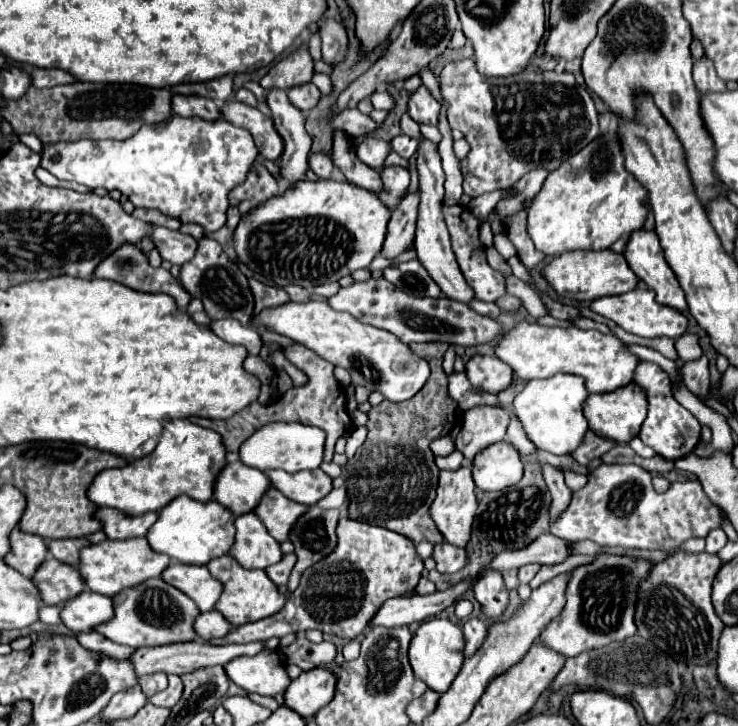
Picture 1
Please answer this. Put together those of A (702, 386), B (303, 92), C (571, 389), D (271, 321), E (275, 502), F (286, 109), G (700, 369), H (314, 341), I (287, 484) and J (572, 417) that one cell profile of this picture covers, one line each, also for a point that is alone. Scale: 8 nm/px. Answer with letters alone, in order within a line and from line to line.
A G
B
C J
D H
E
F
I

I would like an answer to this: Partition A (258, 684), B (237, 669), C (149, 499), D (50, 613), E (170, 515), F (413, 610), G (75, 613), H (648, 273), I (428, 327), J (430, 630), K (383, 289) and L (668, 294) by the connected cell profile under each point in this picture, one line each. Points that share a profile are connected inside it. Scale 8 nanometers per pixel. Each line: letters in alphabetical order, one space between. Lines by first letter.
A B
C
D
E
F
G
H L
I K
J

